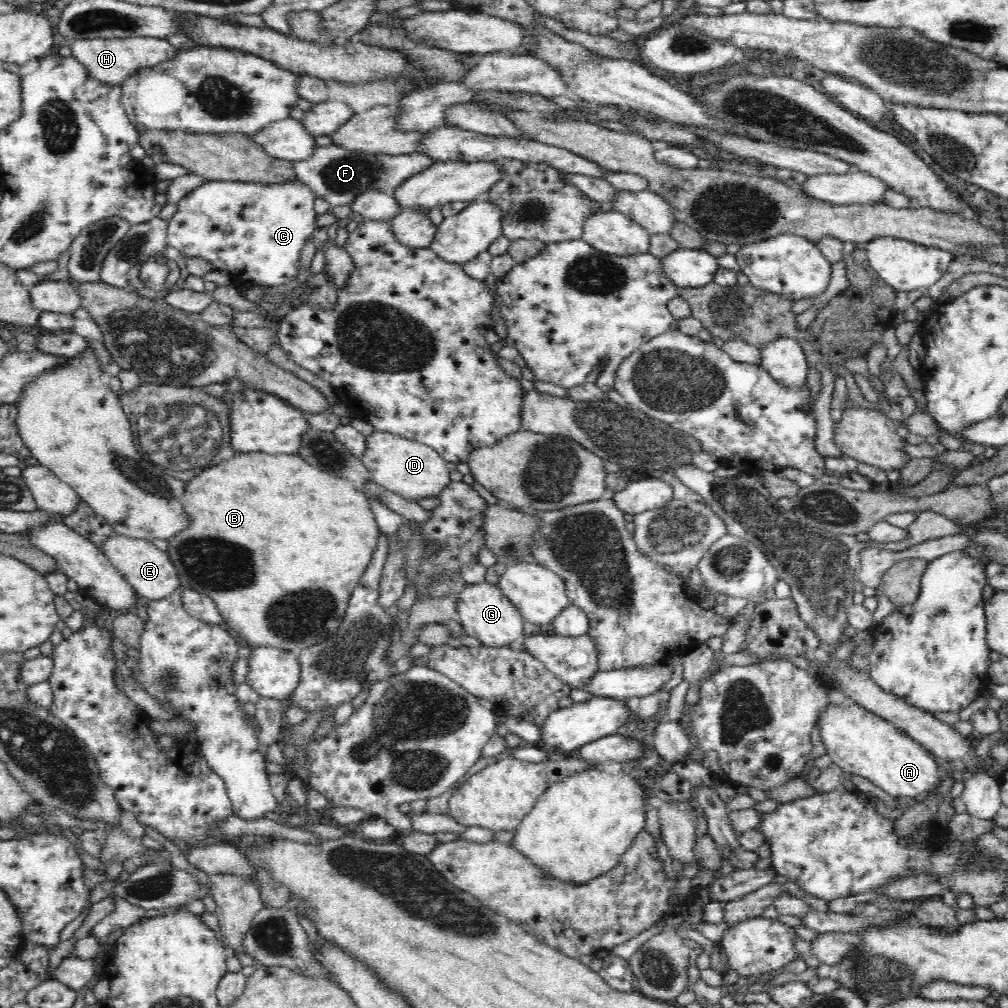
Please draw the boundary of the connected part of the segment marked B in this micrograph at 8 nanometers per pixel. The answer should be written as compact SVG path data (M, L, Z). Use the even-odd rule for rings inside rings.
M235 453L232 458L208 467L188 481L181 503L183 510L187 512L189 523L183 531L166 539L168 542L167 553L177 569L182 586L214 599L220 615L222 615L222 620L244 637L250 648L273 646L290 652L301 651L328 640L340 628L349 605L350 594L352 594L354 586L358 584L358 578L365 573L372 558L378 535L382 532L376 524L368 500L369 498L350 480L336 476L329 470L328 472L320 470L306 462L298 454Z

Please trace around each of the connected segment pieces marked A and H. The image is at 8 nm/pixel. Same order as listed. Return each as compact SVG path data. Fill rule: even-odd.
M829 704L818 725L832 763L850 775L867 778L896 799L923 798L941 782L938 764L928 751L892 722L858 704L846 707Z
M132 36L130 38L92 38L92 40L74 40L70 54L80 61L88 76L95 81L109 85L120 85L130 75L142 68L156 66L161 62L172 60L177 55L176 48L167 38L150 36Z

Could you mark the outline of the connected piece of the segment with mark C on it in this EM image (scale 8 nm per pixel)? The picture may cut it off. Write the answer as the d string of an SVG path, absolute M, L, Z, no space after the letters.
M299 180L282 184L206 181L177 203L178 212L169 221L167 245L187 258L204 258L214 269L227 270L232 285L251 287L254 293L270 286L290 283L299 274L300 251L318 229L318 216L314 211L316 198L312 189Z

